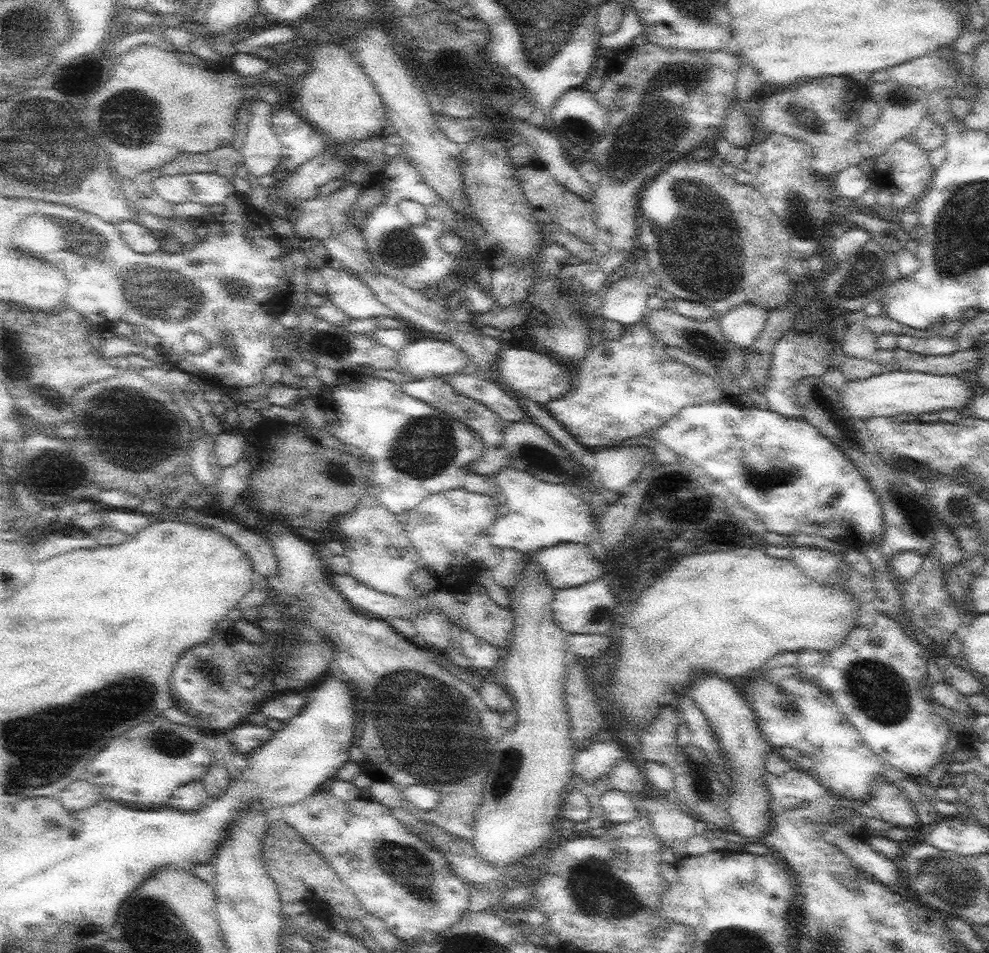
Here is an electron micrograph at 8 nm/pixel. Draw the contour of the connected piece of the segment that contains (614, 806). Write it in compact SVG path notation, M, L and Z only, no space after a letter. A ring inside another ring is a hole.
M616 788L602 794L600 802L600 808L603 808L608 822L614 824L632 822L632 819L636 819L641 812L641 809L636 807L634 799Z

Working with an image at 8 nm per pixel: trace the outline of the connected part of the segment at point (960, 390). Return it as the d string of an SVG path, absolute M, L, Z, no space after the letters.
M892 368L885 369L878 376L866 380L848 381L848 385L838 393L844 408L856 416L875 420L880 416L898 416L898 414L919 414L940 412L942 409L958 409L966 412L968 401L972 399L972 384L960 375L938 376L926 372L902 372Z

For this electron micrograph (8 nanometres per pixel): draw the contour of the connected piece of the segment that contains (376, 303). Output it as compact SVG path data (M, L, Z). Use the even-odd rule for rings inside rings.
M328 266L320 269L329 298L350 318L364 320L376 316L396 316L388 309L374 291L362 280L351 276L350 272Z

